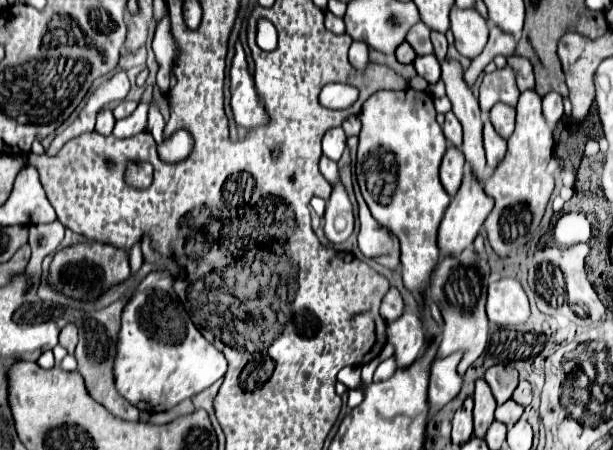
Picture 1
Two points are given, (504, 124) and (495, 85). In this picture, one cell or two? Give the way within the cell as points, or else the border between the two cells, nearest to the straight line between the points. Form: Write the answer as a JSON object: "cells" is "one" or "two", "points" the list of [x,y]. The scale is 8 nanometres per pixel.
{"cells":"two","points":[[488,116],[490,110],[496,104],[504,103],[508,104],[508,106],[515,107]]}

